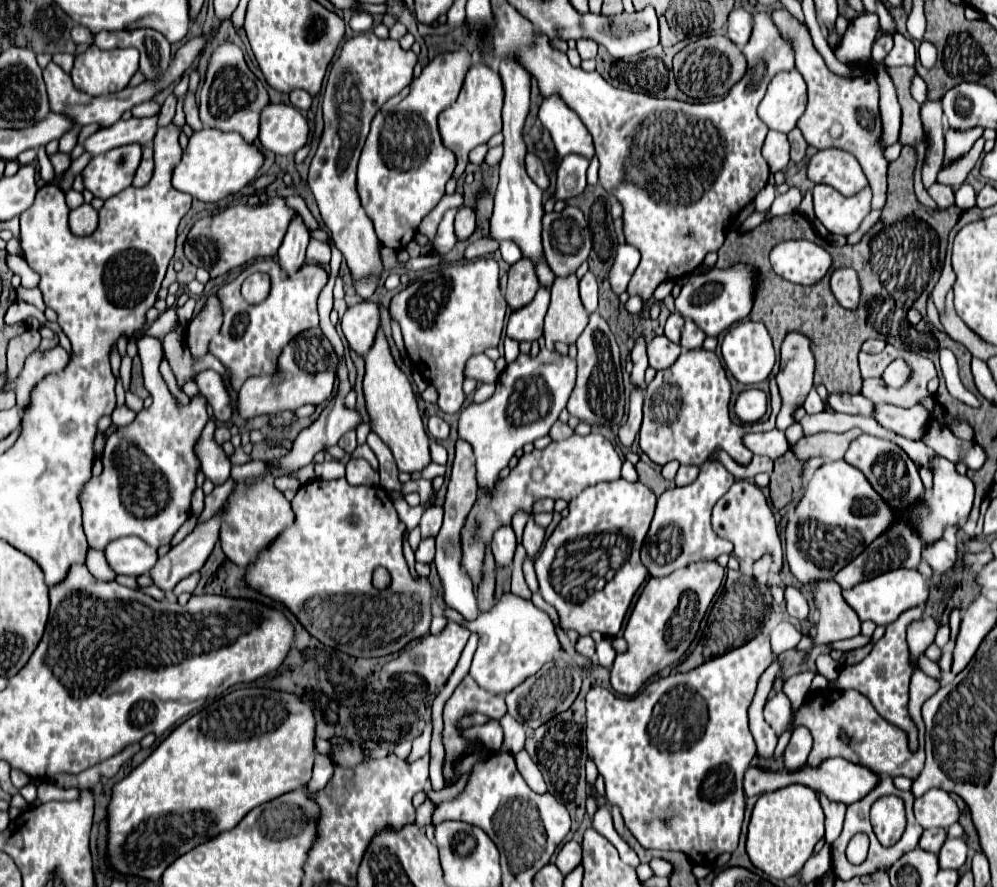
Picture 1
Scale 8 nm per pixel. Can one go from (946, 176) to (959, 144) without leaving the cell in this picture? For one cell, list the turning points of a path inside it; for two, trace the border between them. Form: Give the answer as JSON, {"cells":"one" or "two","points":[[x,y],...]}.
{"cells":"two","points":[[942,168],[954,166],[983,136]]}

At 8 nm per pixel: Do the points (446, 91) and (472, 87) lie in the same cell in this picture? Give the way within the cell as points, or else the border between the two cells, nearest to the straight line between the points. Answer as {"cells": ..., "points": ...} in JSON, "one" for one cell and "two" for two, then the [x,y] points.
{"cells":"two","points":[[456,155],[443,145],[438,128],[438,116],[457,100],[463,86],[465,73],[467,73],[467,69],[471,66],[473,59]]}

